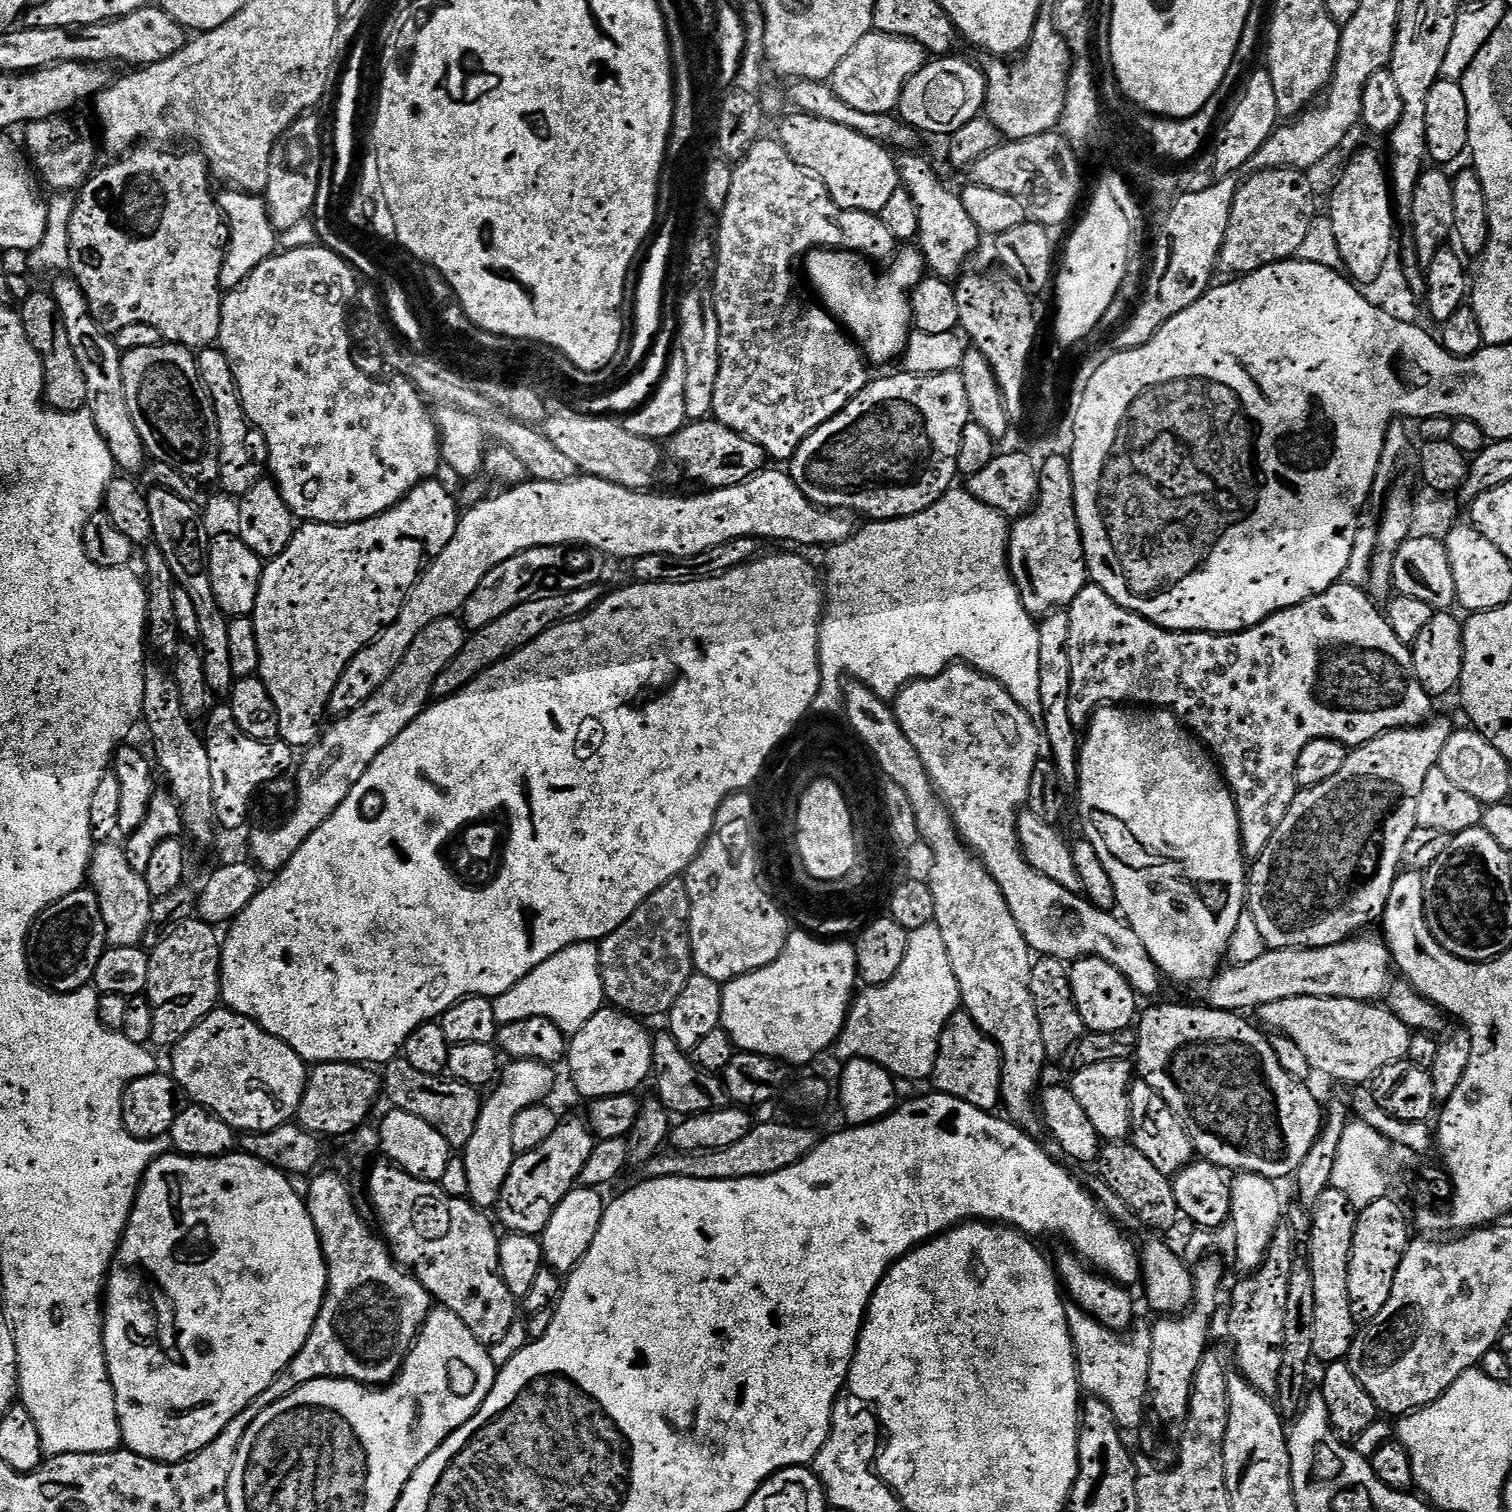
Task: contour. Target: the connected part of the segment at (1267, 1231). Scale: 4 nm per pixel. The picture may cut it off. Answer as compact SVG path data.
M1238 1172L1231 1177L1230 1190L1230 1227L1233 1230L1236 1264L1244 1268L1245 1273L1256 1271L1266 1258L1270 1238L1274 1230L1282 1224L1282 1206L1280 1210L1280 1192L1277 1181L1267 1180L1262 1174Z

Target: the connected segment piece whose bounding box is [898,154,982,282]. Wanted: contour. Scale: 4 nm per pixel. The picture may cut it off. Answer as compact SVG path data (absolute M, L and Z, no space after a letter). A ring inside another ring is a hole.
M904 154L899 157L898 167L901 185L914 198L914 206L918 206L918 247L924 254L924 263L935 275L955 281L965 271L964 263L975 254L982 233L970 222L970 214L966 214L959 195L936 177L930 161L923 160L920 154Z

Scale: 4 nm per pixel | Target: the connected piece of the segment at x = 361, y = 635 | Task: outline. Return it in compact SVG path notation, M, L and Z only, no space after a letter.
M429 478L421 480L410 494L406 494L400 503L395 504L390 510L378 514L369 520L363 520L357 524L313 524L304 522L296 529L292 536L290 546L282 550L273 560L264 564L264 572L260 575L260 589L258 590L258 602L256 609L252 612L252 621L258 634L258 654L260 655L260 670L258 679L264 683L266 690L270 690L270 698L274 698L274 706L278 706L278 726L280 727L279 739L284 740L294 750L307 750L320 739L322 735L322 725L325 723L324 716L328 712L328 699L330 694L334 694L334 686L338 686L338 678L342 678L342 670L362 650L371 640L377 640L380 633L398 618L398 614L404 605L404 598L410 589L416 585L420 579L426 565L438 558L446 546L454 538L454 530L458 526L462 515L461 509L456 509L458 500L455 495L448 493L448 488L444 484L439 484L439 479Z

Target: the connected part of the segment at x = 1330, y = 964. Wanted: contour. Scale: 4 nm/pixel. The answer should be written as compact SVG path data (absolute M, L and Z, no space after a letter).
M1363 936L1325 948L1266 950L1254 958L1254 962L1225 967L1203 985L1203 1003L1222 1012L1240 1014L1245 1011L1243 1008L1258 1010L1270 1002L1282 1002L1282 998L1299 996L1379 1001L1394 980L1392 954L1383 939Z

